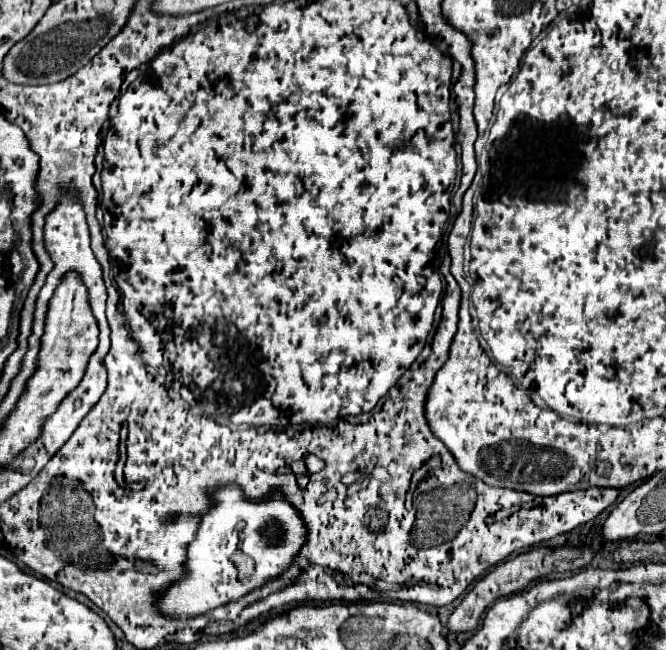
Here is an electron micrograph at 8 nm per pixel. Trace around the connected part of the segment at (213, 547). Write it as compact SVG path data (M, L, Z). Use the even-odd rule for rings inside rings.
M223 483L207 493L213 503L201 515L195 539L187 543L185 573L181 579L165 587L155 599L155 607L169 619L193 619L221 605L239 601L253 589L263 587L271 579L283 575L307 543L307 523L297 507L287 501L283 491L271 491L263 501L251 501L239 483ZM279 523L285 529L285 543L269 547L261 535L263 527Z

